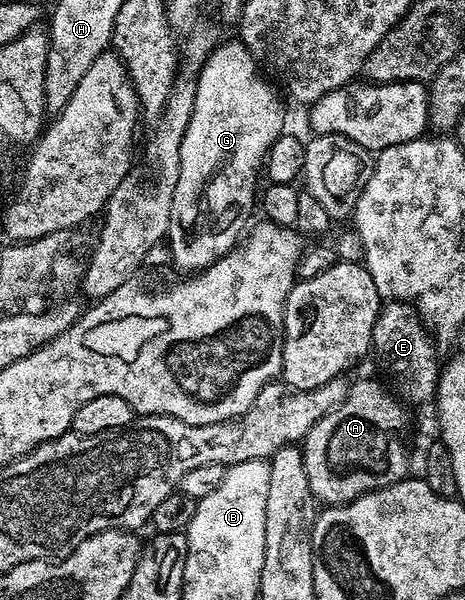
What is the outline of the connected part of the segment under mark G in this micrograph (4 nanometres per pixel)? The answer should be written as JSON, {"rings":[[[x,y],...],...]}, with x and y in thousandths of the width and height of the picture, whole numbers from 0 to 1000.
{"rings":[[[518,68],[503,70],[473,70],[441,102],[424,135],[424,168],[415,168],[415,195],[406,195],[398,235],[389,235],[389,288],[381,295],[381,315],[372,322],[368,343],[376,387],[366,393],[363,410],[368,438],[385,443],[394,455],[439,452],[477,425],[490,425],[505,417],[510,410],[505,397],[514,390],[516,393],[525,390],[533,377],[531,357],[538,355],[540,343],[546,338],[551,343],[553,338],[548,297],[555,292],[559,297],[561,280],[587,235],[596,235],[596,228],[613,218],[609,172],[600,167],[602,153],[598,150],[591,153],[572,138],[576,133],[559,123],[561,113],[529,75]]]}

